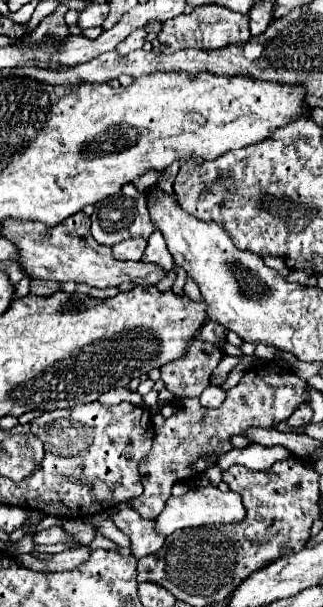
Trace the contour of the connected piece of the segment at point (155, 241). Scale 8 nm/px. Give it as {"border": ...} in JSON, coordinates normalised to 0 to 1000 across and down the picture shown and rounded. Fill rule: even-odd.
{"border":[[[480,381],[467,390],[461,390],[461,404],[455,404],[455,410],[449,410],[449,420],[437,423],[437,430],[449,430],[449,433],[480,433],[480,437],[492,437],[498,443],[511,443],[511,446],[523,446],[523,443],[536,443],[536,423],[529,423],[529,417],[517,414],[517,404],[511,404],[511,394],[505,394],[505,387],[492,384],[492,381]]]}

